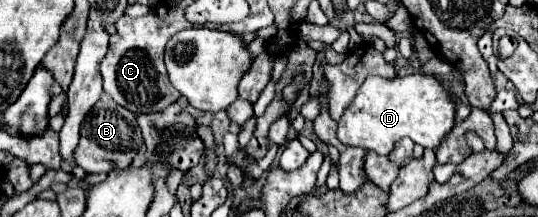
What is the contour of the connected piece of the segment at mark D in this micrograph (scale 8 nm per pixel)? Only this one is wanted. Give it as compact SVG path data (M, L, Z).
M413 73L395 79L373 75L363 81L355 99L341 115L337 137L345 145L371 149L379 155L389 155L393 145L403 137L409 137L417 145L435 151L455 125L455 109L457 105L453 103L451 93L433 75Z

